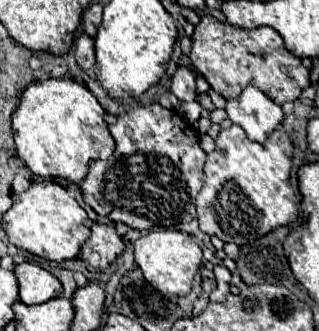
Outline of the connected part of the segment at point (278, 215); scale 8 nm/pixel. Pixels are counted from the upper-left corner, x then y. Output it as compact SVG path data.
M231 126L215 138L215 150L207 154L205 184L197 194L197 220L201 232L243 246L259 240L279 226L293 224L299 216L295 192L289 182L293 144L285 130L277 128L263 144L251 142L243 128Z

